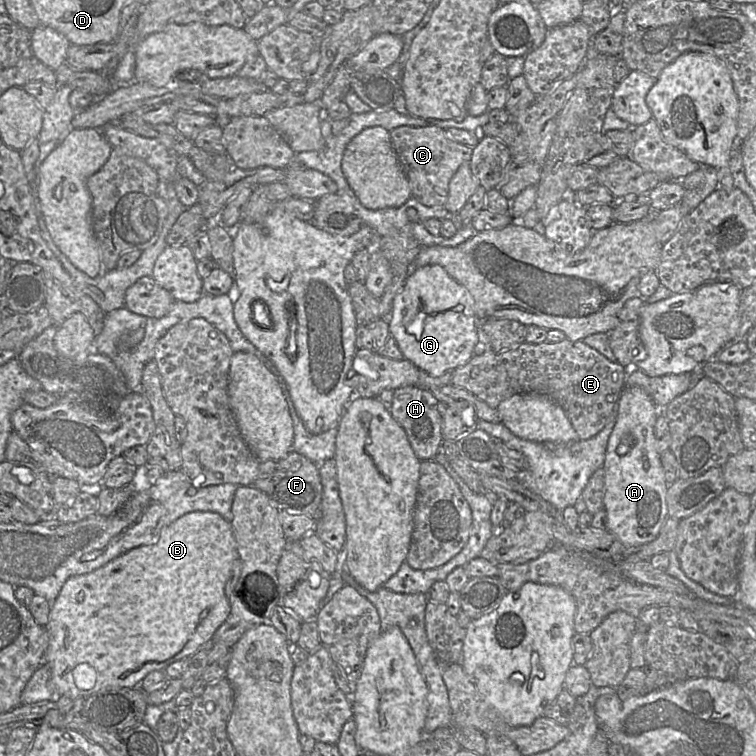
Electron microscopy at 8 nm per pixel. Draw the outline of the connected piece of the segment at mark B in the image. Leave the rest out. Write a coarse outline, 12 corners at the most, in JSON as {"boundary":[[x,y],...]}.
{"boundary":[[189,512],[72,576],[44,658],[72,700],[140,687],[231,607],[231,523]]}

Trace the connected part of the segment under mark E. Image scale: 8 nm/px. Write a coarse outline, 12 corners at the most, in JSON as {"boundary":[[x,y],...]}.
{"boundary":[[582,340],[473,355],[451,384],[491,408],[546,394],[579,439],[604,428],[625,369]]}

